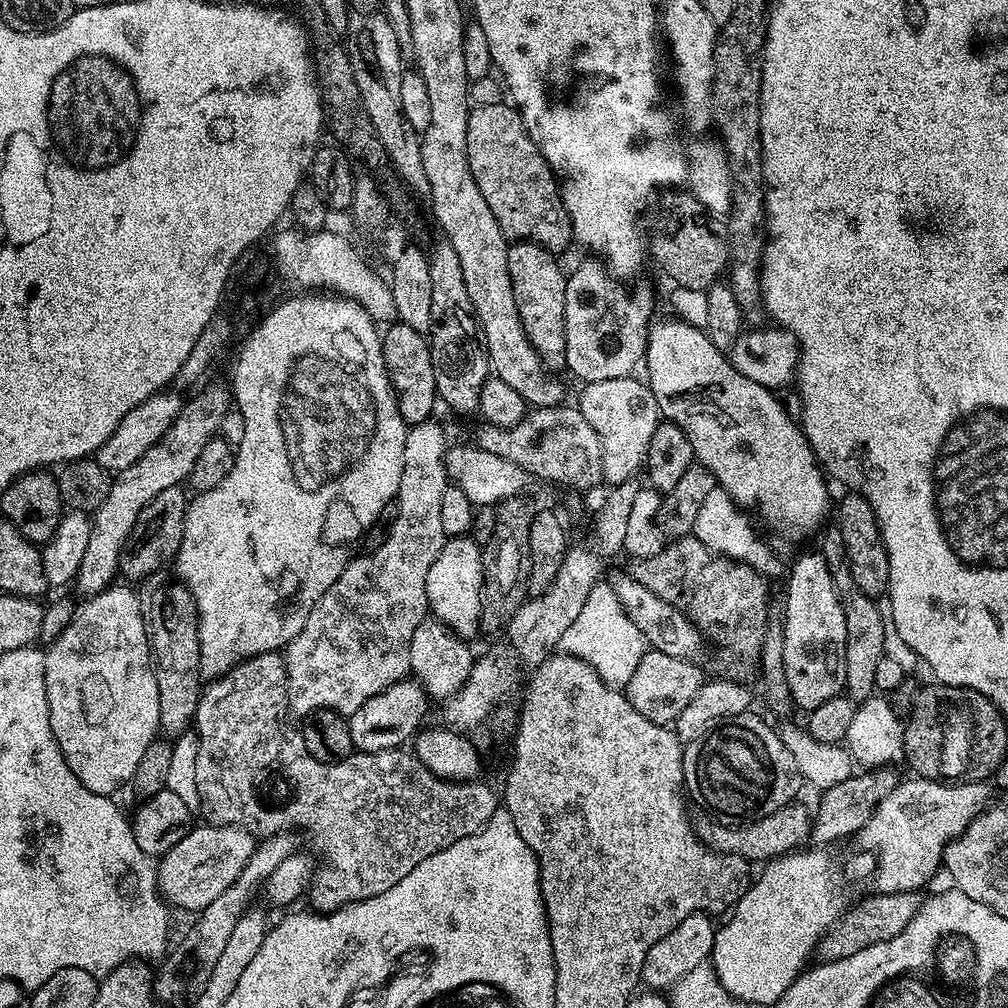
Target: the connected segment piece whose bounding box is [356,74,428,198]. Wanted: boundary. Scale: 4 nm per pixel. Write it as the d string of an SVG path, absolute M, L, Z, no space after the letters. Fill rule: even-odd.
M357 75L356 85L360 91L362 110L372 123L376 137L382 142L387 163L404 179L409 193L417 192L421 198L427 197L428 183L426 170L422 170L422 150L420 136L406 122L406 114L402 114L402 75L394 76L364 76Z

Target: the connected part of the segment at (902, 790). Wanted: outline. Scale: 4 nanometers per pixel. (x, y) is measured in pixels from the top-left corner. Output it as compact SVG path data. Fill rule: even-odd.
M923 778L901 779L874 810L870 822L862 826L858 841L865 853L874 857L875 891L882 892L920 892L923 884L941 867L944 847L952 840L957 840L970 826L974 817L989 807L988 787L984 782L941 782Z

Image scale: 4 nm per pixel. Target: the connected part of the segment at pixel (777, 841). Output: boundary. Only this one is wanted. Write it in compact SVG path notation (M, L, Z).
M793 802L782 806L782 810L774 810L774 814L766 814L761 820L754 820L746 824L722 824L715 818L696 820L694 827L696 835L707 848L713 848L722 854L738 854L749 862L767 862L789 852L797 851L803 840L807 841L812 835L813 813L801 802Z

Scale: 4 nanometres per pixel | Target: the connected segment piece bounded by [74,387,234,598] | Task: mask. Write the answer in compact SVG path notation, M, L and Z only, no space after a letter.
M227 387L202 389L189 404L187 401L181 407L170 430L166 430L166 434L162 438L158 438L158 442L154 442L154 446L150 446L150 450L146 450L146 454L142 454L142 458L138 458L136 464L132 464L128 468L121 468L115 473L106 502L102 502L102 506L97 508L92 516L90 542L86 546L86 555L82 558L82 566L78 566L74 588L81 592L81 597L97 596L102 590L113 587L115 580L112 579L117 579L120 570L120 555L126 546L127 539L130 538L131 531L134 530L135 523L138 522L138 516L162 490L183 485L187 481L188 476L194 470L194 462L198 462L198 454L202 454L206 442L220 432L220 423L226 418L226 414L233 404L233 397Z

